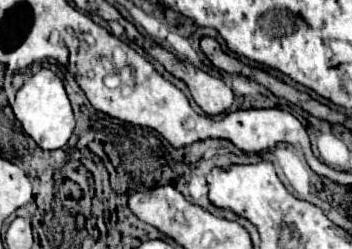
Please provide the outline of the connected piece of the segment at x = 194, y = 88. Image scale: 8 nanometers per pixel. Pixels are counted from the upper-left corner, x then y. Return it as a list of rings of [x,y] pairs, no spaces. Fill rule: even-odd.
[[[144,40],[142,50],[152,56],[154,60],[158,60],[170,74],[174,74],[176,78],[180,78],[182,82],[186,82],[186,86],[190,88],[190,94],[194,98],[194,102],[208,114],[208,116],[216,116],[226,112],[232,104],[234,104],[234,94],[232,90],[218,78],[190,66],[182,60],[178,60],[172,52],[168,52],[166,48]]]

